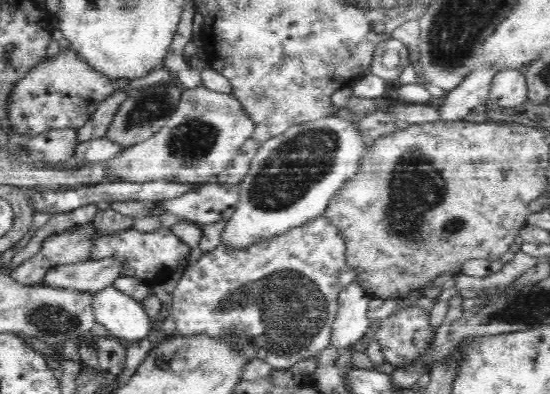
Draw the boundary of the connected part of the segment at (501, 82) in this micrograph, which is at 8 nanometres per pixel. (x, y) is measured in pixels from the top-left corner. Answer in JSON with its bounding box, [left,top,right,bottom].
[488,72,527,108]

